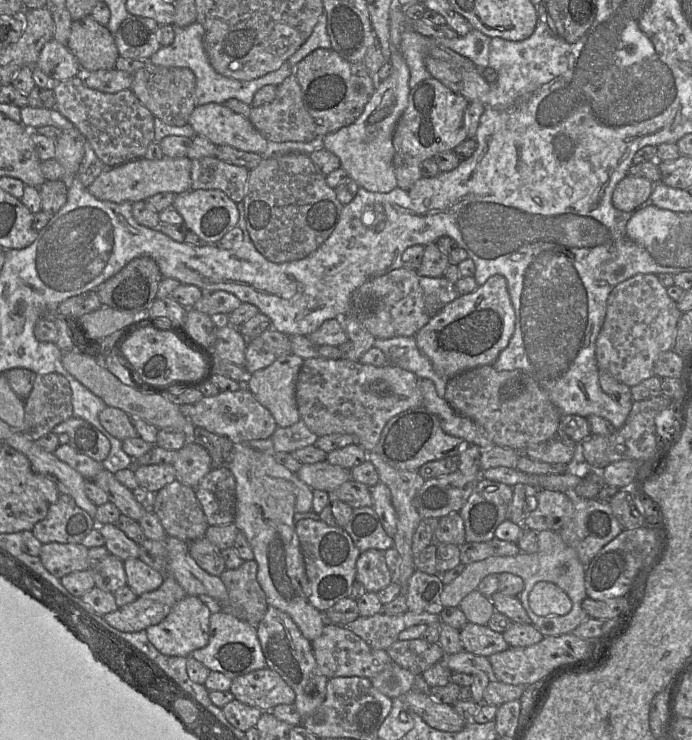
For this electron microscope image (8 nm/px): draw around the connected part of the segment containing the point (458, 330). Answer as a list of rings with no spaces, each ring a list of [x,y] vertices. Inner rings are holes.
[[[502,275],[491,276],[472,293],[443,307],[414,336],[434,370],[447,379],[469,369],[492,365],[507,347],[515,329],[515,311]]]

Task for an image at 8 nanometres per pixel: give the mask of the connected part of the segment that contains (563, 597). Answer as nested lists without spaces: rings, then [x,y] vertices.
[[[537,582],[528,598],[531,610],[539,616],[562,616],[572,607],[570,597],[551,582]]]

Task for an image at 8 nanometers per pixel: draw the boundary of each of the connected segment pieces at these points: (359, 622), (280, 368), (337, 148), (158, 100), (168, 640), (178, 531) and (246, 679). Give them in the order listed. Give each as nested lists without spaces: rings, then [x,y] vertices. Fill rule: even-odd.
[[[383,611],[372,616],[358,616],[354,621],[337,624],[354,632],[375,649],[387,650],[398,639],[401,631],[413,625],[441,622],[437,614],[406,611],[402,614],[388,615]]]
[[[288,354],[279,356],[268,367],[248,374],[248,388],[267,408],[279,427],[289,427],[300,420],[295,390],[304,359]]]
[[[395,3],[390,10],[391,74],[378,84],[363,113],[354,123],[323,138],[324,148],[340,159],[341,168],[348,176],[359,187],[371,192],[388,193],[398,187],[393,165],[395,154],[393,135],[408,105],[410,93],[410,70],[401,52],[402,34],[405,31],[407,31],[407,17],[403,7]]]
[[[146,62],[133,74],[130,89],[155,117],[171,126],[186,125],[196,108],[196,76],[188,68],[165,67]]]
[[[187,595],[173,606],[159,624],[148,627],[146,633],[161,654],[189,657],[193,651],[208,644],[211,614],[209,608],[197,596]]]
[[[177,480],[155,493],[152,511],[168,536],[184,542],[205,537],[209,527],[194,488]]]
[[[268,667],[234,678],[229,691],[238,701],[263,712],[271,711],[277,705],[295,702],[294,690]]]

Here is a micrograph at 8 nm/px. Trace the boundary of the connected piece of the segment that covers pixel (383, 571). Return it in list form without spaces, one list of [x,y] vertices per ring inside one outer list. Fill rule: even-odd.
[[[369,549],[360,553],[356,562],[355,580],[363,585],[368,592],[378,592],[394,581],[389,570],[384,552]]]

